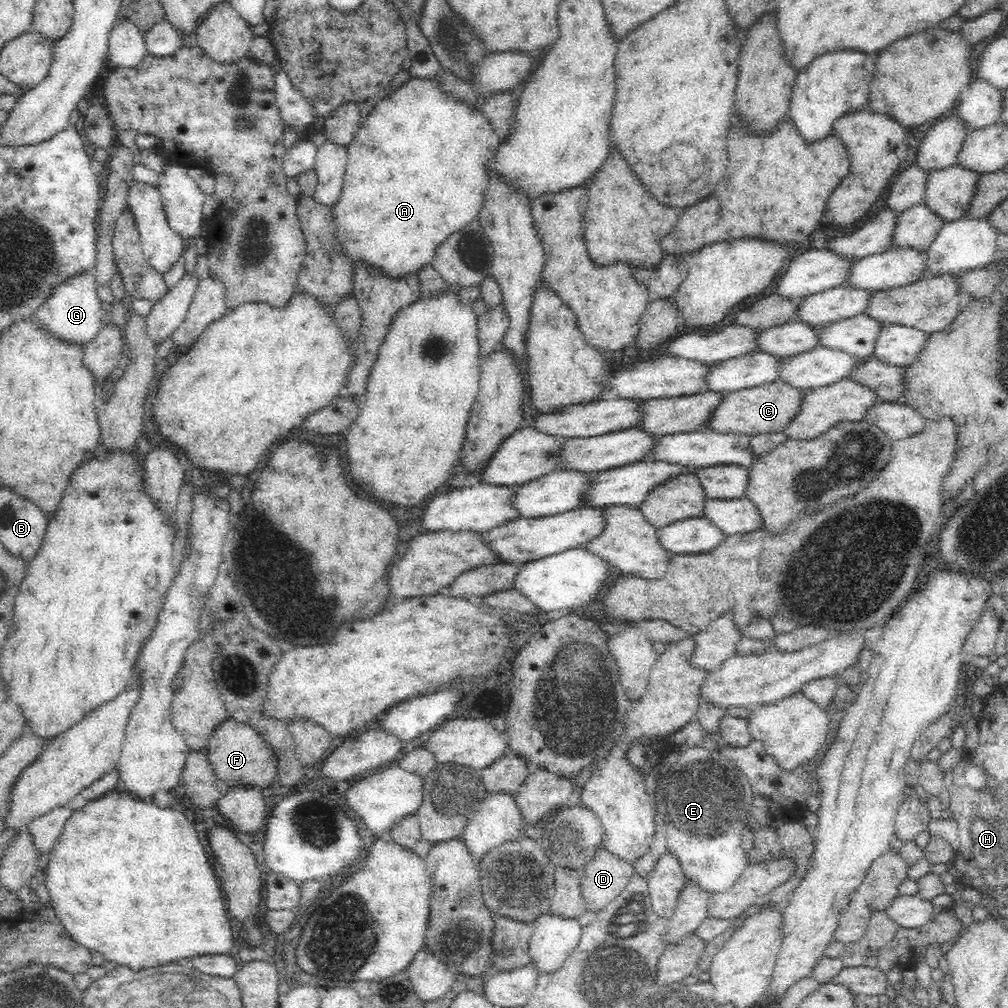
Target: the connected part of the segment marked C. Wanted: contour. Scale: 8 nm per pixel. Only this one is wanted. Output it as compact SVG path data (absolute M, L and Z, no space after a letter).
M776 380L774 382L761 384L752 388L743 388L743 389L732 391L729 393L726 392L726 394L724 395L724 400L722 400L722 406L720 406L720 408L718 408L716 412L714 412L714 415L716 416L713 416L709 420L709 423L707 424L707 428L710 428L712 430L717 430L718 432L724 432L724 430L726 431L729 430L730 432L737 432L738 434L748 434L751 436L764 434L768 432L780 432L784 430L787 424L790 424L791 420L794 420L794 418L798 416L798 412L802 412L802 400L806 400L806 395L808 391L811 391L811 389L804 390L803 388L796 388L793 384L788 384L786 381Z

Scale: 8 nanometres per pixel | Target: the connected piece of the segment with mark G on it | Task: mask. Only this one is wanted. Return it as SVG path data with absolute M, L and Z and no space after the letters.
M80 274L76 278L70 278L66 284L56 287L50 300L46 300L30 319L32 323L38 323L45 332L62 342L84 348L85 344L94 340L101 330L100 314L102 314L101 300L97 295L95 276Z

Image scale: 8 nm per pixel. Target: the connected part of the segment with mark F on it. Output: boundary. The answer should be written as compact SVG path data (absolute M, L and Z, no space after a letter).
M228 718L214 728L206 751L215 776L229 788L244 786L262 790L270 786L277 776L278 762L274 751L254 729L236 719Z

